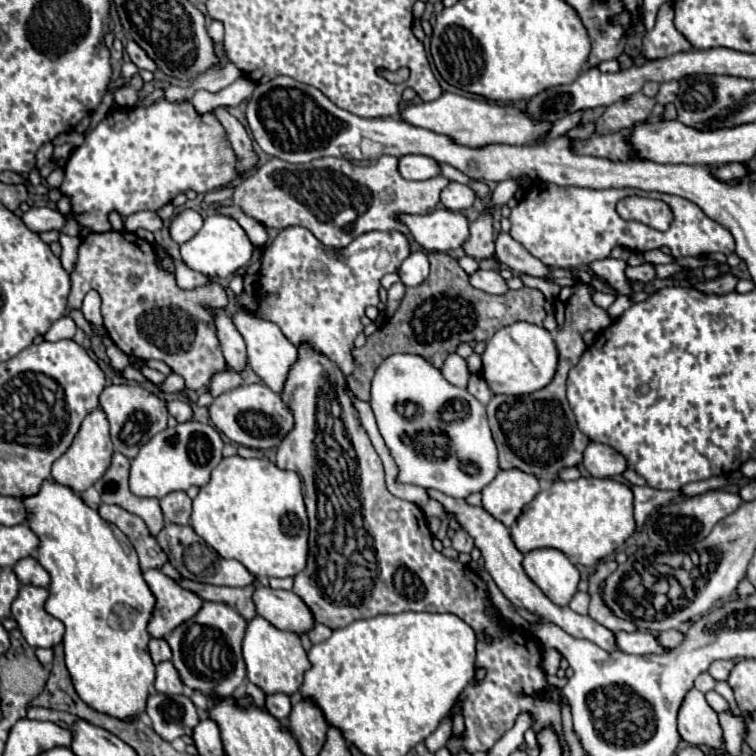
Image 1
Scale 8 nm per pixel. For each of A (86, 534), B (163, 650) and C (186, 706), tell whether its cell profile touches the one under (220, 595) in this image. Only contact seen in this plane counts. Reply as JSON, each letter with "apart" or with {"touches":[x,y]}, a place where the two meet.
{"A":"apart","B":"apart","C":"apart"}

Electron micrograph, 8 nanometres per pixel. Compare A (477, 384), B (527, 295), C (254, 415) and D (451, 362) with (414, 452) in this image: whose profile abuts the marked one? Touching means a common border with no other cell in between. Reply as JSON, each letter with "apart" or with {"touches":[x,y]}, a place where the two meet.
{"A":{"touches":[473,396]},"B":{"touches":[392,355]},"C":"apart","D":{"touches":[449,381]}}

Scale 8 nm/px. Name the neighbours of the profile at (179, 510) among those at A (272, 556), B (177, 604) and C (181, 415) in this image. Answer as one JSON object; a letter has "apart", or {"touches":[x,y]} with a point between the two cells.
{"A":{"touches":[191,512]},"B":"apart","C":"apart"}

